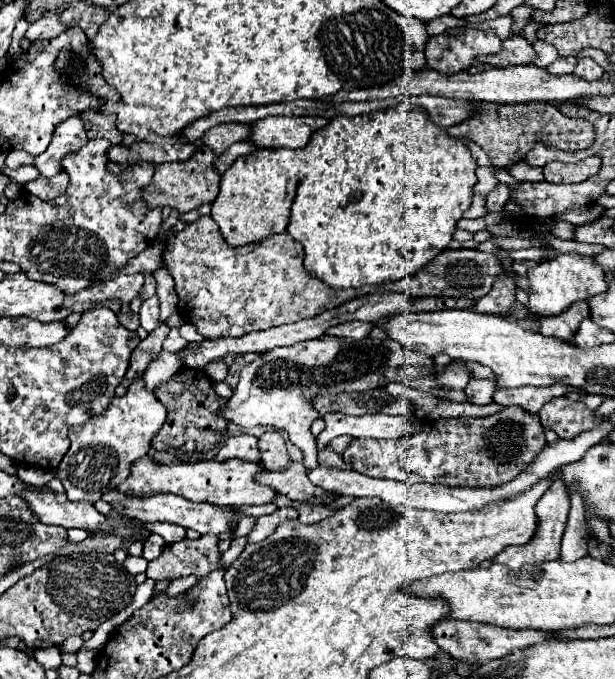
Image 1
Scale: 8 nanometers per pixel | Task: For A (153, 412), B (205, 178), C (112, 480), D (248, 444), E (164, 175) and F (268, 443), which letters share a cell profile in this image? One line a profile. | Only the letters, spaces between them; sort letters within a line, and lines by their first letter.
A C
B E
D
F

